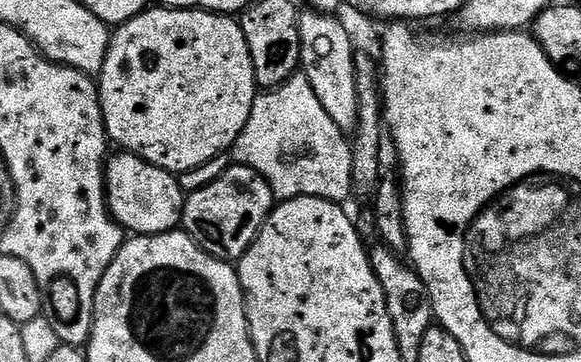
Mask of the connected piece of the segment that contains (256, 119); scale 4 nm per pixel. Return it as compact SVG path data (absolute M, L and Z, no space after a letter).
M300 71L280 88L259 92L253 101L244 130L231 145L230 157L235 164L248 166L265 178L275 200L279 202L298 197L316 197L334 204L343 204L353 194L351 142L345 130L338 128L329 118L328 111L324 110L316 96L316 91Z

